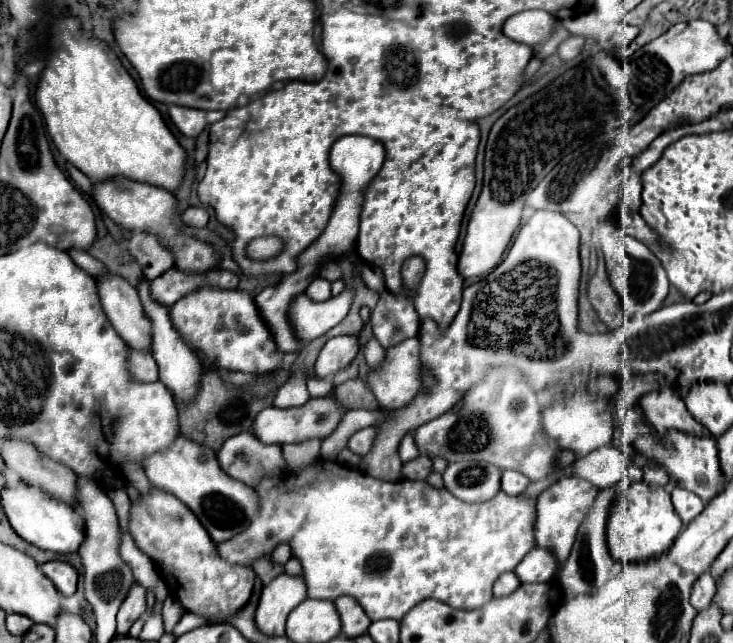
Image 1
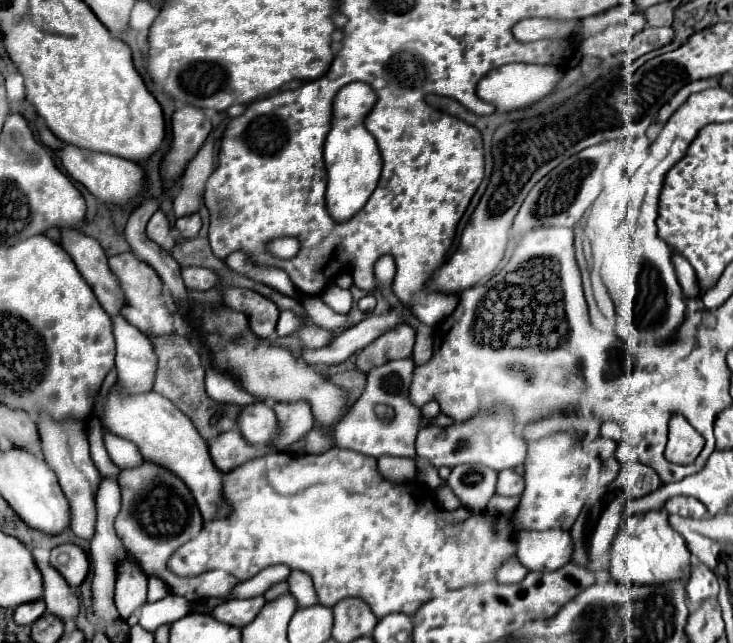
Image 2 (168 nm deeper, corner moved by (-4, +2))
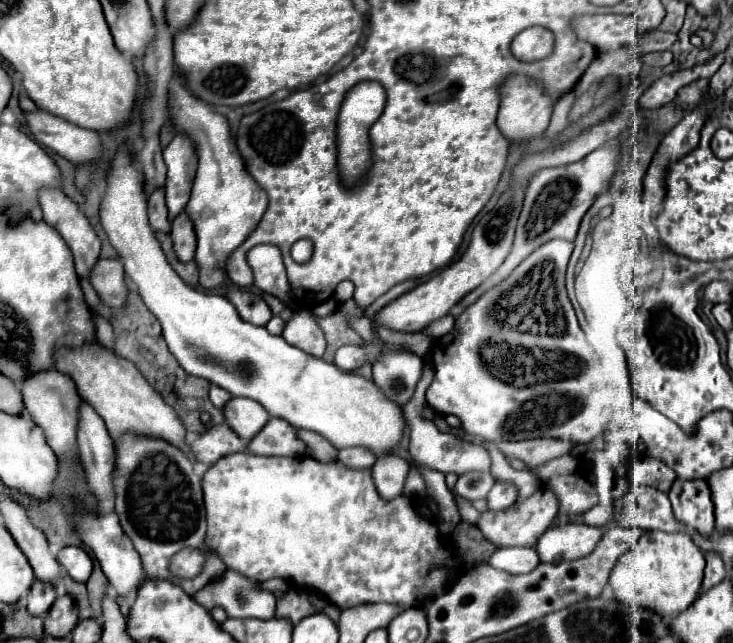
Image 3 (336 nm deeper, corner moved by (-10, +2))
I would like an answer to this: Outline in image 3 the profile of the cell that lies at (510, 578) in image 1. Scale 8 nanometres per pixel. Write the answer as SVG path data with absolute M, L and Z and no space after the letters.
M498 548L488 564L508 574L528 574L540 564L540 558L534 548Z

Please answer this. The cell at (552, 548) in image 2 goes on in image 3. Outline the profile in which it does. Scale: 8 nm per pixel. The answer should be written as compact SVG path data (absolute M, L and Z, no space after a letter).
M586 524L556 526L548 528L540 536L536 550L542 562L562 562L572 558L582 558L594 550L602 534L604 528L598 526L586 526Z

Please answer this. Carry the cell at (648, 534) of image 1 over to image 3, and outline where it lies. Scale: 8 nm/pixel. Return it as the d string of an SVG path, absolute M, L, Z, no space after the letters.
M656 534L644 536L636 546L624 554L614 566L608 586L614 600L626 606L640 606L660 616L674 616L684 612L700 596L704 578L704 552L686 534Z

